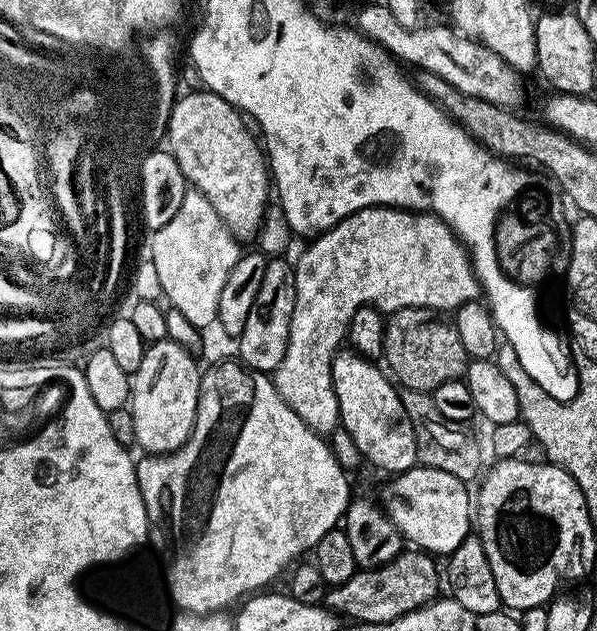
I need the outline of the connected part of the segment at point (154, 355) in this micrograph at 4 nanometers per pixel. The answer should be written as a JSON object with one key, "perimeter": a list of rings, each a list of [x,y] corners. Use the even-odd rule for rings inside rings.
{"perimeter":[[[153,342],[148,345],[143,354],[143,362],[139,362],[139,370],[132,373],[131,376],[131,395],[127,405],[128,411],[133,411],[133,436],[142,444],[146,449],[144,450],[149,454],[168,454],[179,450],[187,442],[187,438],[191,433],[193,433],[193,423],[197,417],[197,399],[199,398],[199,390],[201,389],[201,373],[202,369],[197,368],[197,364],[193,361],[194,353],[187,348],[180,348],[178,344],[169,342]]]}

